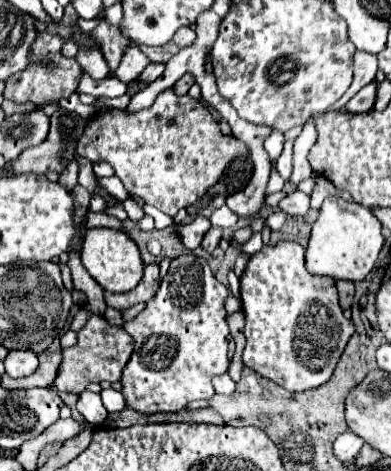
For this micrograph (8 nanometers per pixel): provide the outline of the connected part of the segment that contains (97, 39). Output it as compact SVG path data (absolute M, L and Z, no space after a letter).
M101 21L93 31L91 31L91 39L93 43L99 47L99 51L103 53L109 71L115 73L123 51L127 49L127 39L123 39L123 35L119 35L119 27L117 25L107 25L107 21Z

